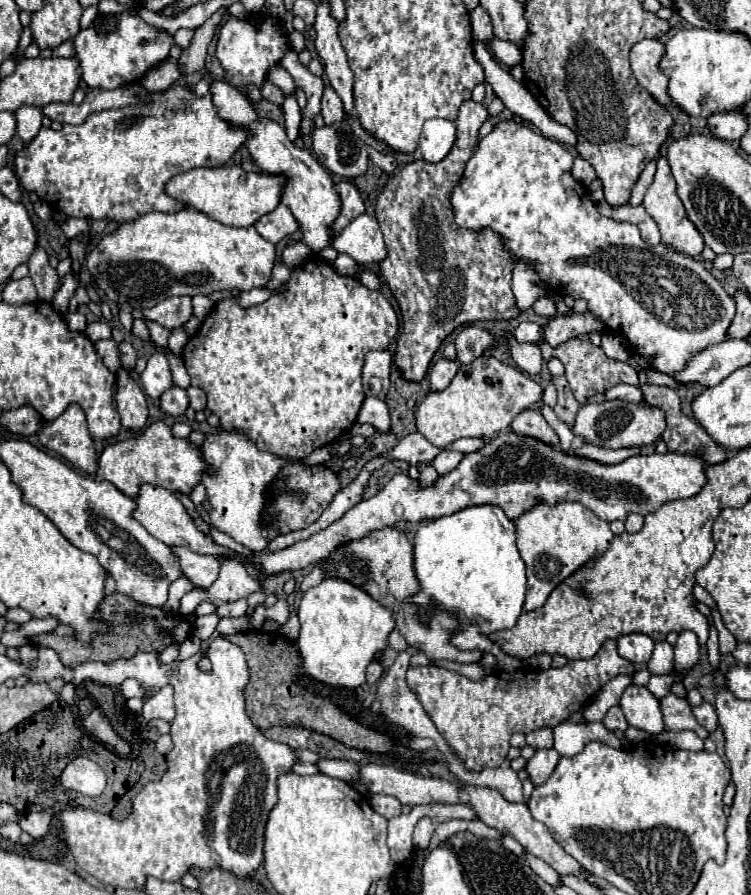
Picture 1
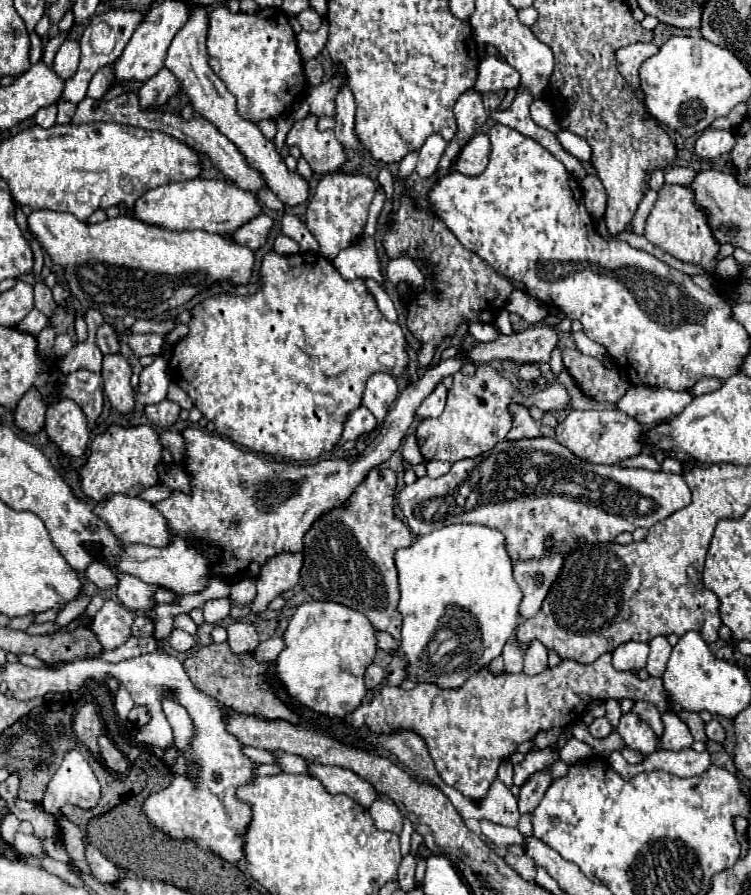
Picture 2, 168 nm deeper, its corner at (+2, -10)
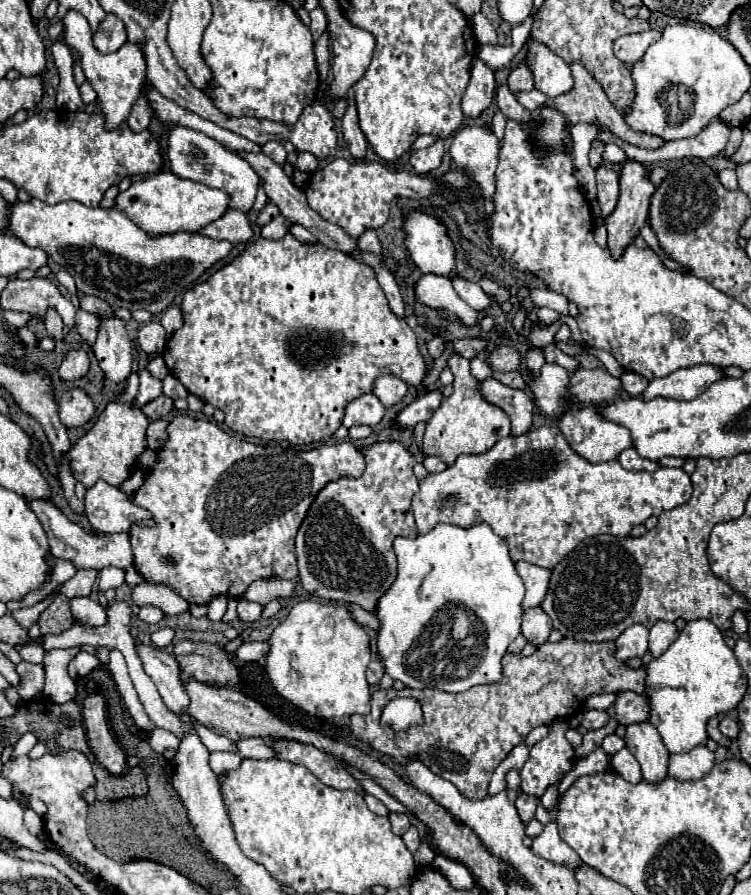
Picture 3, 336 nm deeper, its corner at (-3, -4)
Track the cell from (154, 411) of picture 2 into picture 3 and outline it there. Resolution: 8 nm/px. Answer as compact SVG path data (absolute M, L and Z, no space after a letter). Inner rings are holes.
M160 396L160 398L148 402L148 404L142 408L142 412L144 412L150 420L164 418L164 416L168 416L172 410L174 410L174 400L168 398L168 396Z

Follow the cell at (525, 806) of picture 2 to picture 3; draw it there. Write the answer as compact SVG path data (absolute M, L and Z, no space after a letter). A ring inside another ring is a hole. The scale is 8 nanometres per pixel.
M520 794L518 798L516 798L516 810L518 810L518 814L520 814L520 818L524 820L524 824L528 822L528 820L532 820L534 818L534 812L536 812L536 806L538 806L538 802L540 802L540 798L538 796L530 796L530 794Z

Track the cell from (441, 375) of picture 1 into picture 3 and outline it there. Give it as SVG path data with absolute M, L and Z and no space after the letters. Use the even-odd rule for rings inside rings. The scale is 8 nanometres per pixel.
M432 388L426 394L418 396L414 402L410 402L402 412L398 412L396 420L400 428L414 428L418 422L426 422L442 404L442 390Z

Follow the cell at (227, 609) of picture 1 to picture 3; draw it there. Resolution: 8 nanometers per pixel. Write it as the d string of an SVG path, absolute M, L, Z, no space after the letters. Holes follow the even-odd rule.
M148 604L148 606L142 606L142 608L140 608L138 618L144 620L144 622L150 622L150 624L156 624L156 622L160 622L160 620L164 618L164 612L162 612L158 606Z

